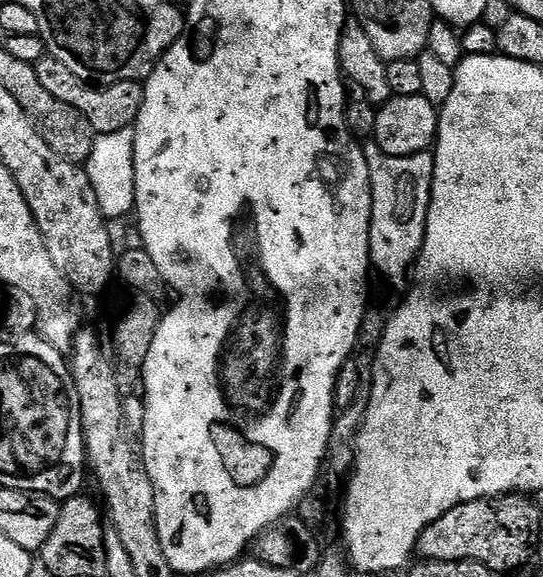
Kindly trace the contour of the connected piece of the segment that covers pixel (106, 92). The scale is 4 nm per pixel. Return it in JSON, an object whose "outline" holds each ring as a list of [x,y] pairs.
{"outline":[[[50,54],[44,56],[43,61],[35,65],[35,69],[37,78],[41,78],[41,86],[45,86],[45,90],[49,90],[53,98],[65,102],[65,106],[73,106],[73,110],[85,114],[85,118],[89,118],[96,133],[113,134],[117,130],[125,130],[132,127],[139,116],[143,101],[143,84],[138,80],[96,86],[94,83],[77,78],[77,74],[73,74],[73,70],[65,66],[65,62],[57,62]]]}

